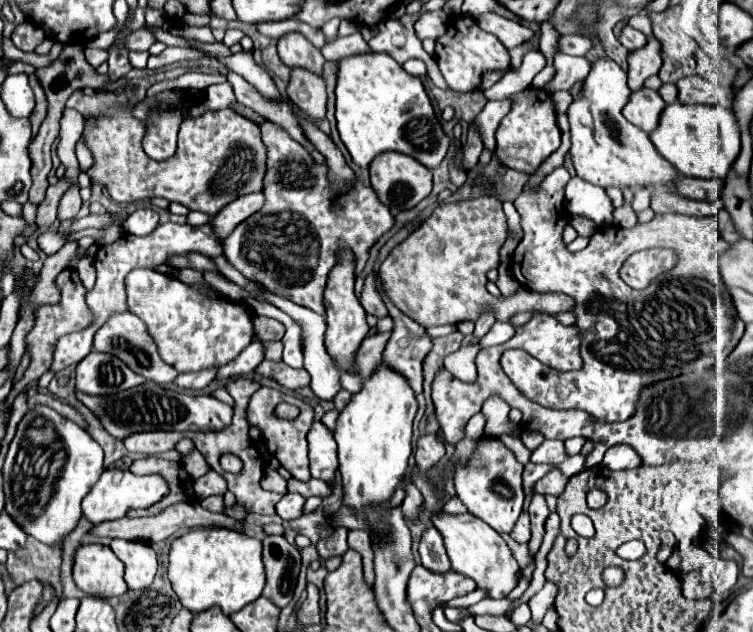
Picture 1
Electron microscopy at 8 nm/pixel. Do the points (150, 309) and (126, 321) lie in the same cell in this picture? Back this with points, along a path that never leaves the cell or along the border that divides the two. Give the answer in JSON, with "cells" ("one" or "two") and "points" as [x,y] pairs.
{"cells":"two","points":[[128,309],[144,322],[145,327],[148,329],[148,334],[156,343],[158,354],[166,363]]}

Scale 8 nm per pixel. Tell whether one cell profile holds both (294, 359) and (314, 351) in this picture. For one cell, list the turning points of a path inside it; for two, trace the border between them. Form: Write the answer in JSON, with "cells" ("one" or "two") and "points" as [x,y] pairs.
{"cells":"two","points":[[266,303],[282,310],[282,312],[288,314],[290,318],[293,318],[293,321],[300,325],[303,369]]}

